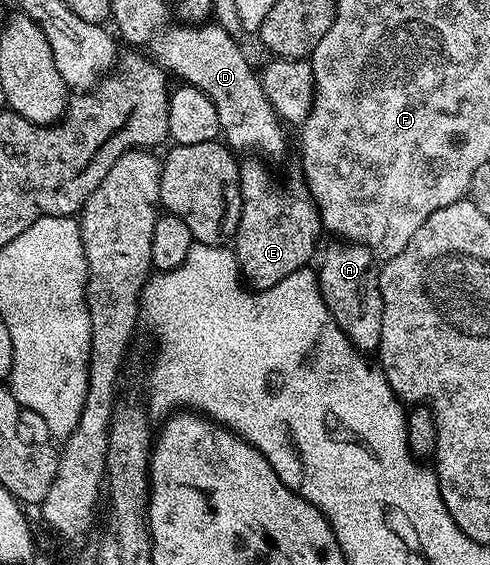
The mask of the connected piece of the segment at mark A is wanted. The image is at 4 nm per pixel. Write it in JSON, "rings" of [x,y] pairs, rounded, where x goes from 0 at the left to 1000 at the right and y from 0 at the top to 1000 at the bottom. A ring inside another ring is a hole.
{"rings":[[[733,432],[678,435],[651,458],[653,515],[673,545],[678,565],[698,581],[702,593],[737,623],[773,621],[780,595],[780,517],[776,471],[759,444]]]}

